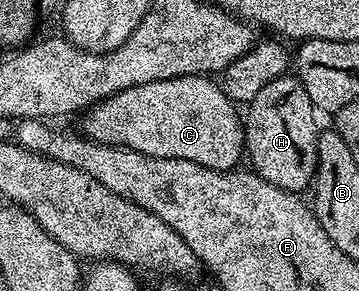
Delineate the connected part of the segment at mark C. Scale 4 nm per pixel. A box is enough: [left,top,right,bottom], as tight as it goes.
[80,73,245,170]

